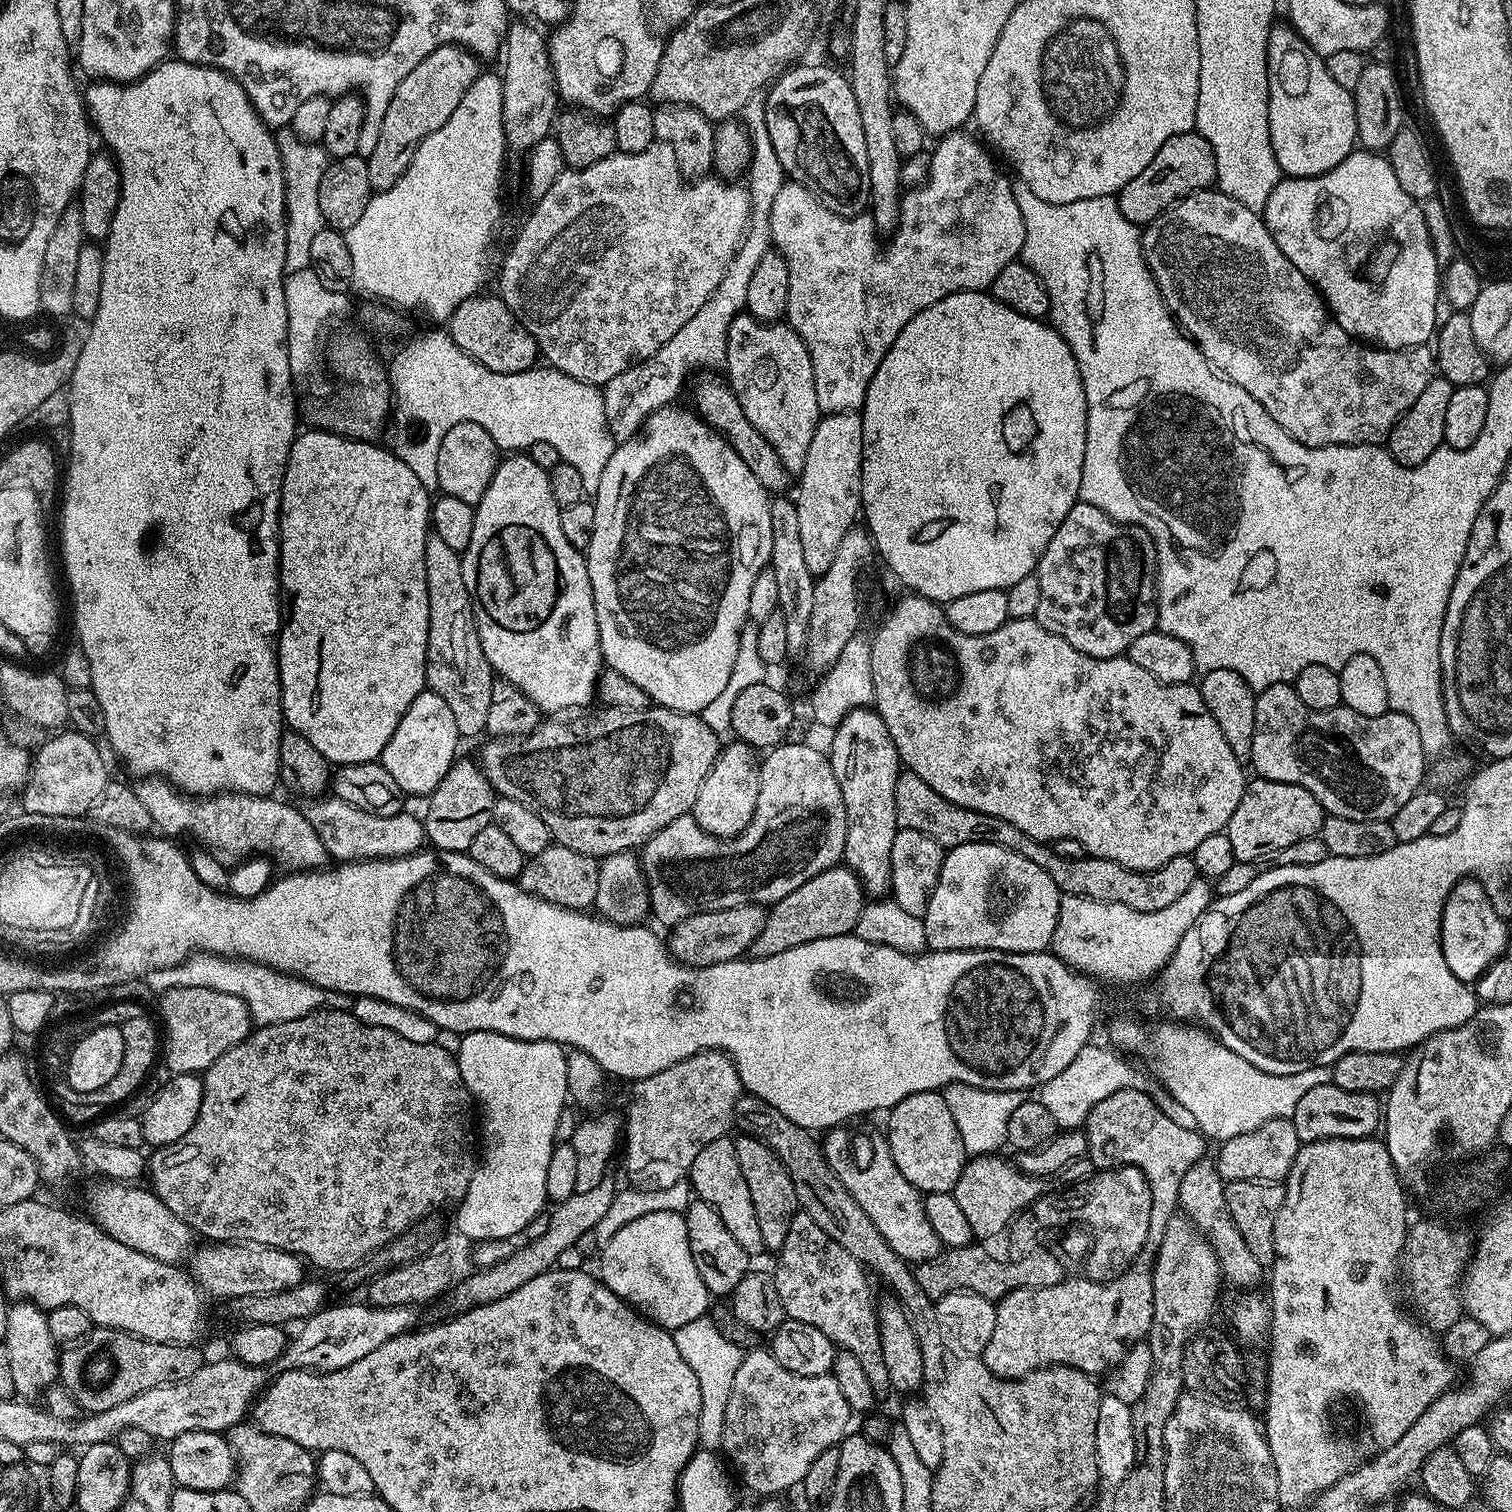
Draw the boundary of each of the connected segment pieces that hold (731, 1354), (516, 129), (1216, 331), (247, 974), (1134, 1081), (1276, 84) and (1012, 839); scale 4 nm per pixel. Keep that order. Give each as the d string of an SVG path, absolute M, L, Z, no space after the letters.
M705 1314L694 1318L694 1322L686 1322L686 1326L672 1332L674 1342L681 1352L682 1358L690 1365L690 1370L698 1374L698 1382L702 1386L702 1410L698 1422L700 1443L704 1450L716 1450L723 1442L725 1429L726 1404L730 1399L730 1390L734 1385L734 1376L742 1363L745 1353L732 1340L727 1340L720 1333L720 1328Z
M512 22L508 26L509 39L502 49L502 126L504 142L516 152L531 153L543 140L549 139L558 119L556 79L548 53L545 33L532 22Z
M1222 191L1195 192L1179 200L1177 204L1171 204L1161 216L1154 218L1143 229L1140 237L1140 249L1144 252L1144 261L1152 271L1152 277L1158 286L1164 305L1172 313L1181 329L1199 346L1200 353L1208 359L1208 363L1221 376L1225 376L1230 382L1242 386L1242 390L1246 390L1246 394L1250 394L1250 398L1254 398L1254 402L1261 404L1266 410L1266 414L1270 414L1270 418L1274 418L1274 422L1278 422L1278 426L1282 426L1282 430L1286 430L1286 434L1290 434L1290 438L1302 442L1306 446L1325 448L1331 444L1383 445L1387 441L1388 435L1392 433L1392 427L1396 425L1398 418L1402 414L1406 414L1406 410L1410 410L1410 406L1414 406L1414 402L1418 398L1418 394L1422 394L1426 382L1430 382L1432 377L1437 375L1436 353L1428 344L1419 344L1413 348L1365 346L1355 336L1346 334L1346 330L1342 330L1342 326L1338 326L1338 322L1329 312L1327 304L1324 303L1324 297L1316 291L1316 285L1306 278L1306 274L1302 274L1302 270L1298 270L1298 266L1294 266L1294 262L1290 262L1290 258L1286 258L1286 254L1282 254L1282 250L1278 250L1278 242L1274 242L1270 230L1264 225L1263 215L1242 205L1241 202L1235 201L1234 198L1228 197Z
M197 952L181 964L175 964L173 968L158 968L155 972L148 973L146 983L156 994L182 986L202 986L218 990L222 994L234 994L234 998L242 998L242 1002L246 1002L257 1025L290 1022L294 1018L302 1018L306 1014L316 1012L319 1008L347 1009L350 1004L349 997L343 992L317 988L306 980L289 976L286 972L277 972L275 968L267 968L265 964L255 964L253 960L238 960L217 956L211 952Z
M1095 1044L1083 1047L1065 1070L1039 1089L1038 1099L1053 1115L1057 1127L1064 1130L1076 1130L1083 1127L1085 1118L1098 1102L1102 1102L1103 1099L1117 1093L1120 1089L1134 1088L1147 1093L1166 1114L1166 1118L1172 1119L1179 1127L1185 1127L1186 1130L1198 1130L1198 1120L1190 1110L1186 1109L1186 1106L1182 1106L1147 1071L1142 1068L1140 1070L1134 1064L1135 1061L1115 1049L1109 1049L1100 1048Z
M1287 22L1273 23L1268 35L1268 96L1270 142L1273 144L1274 158L1285 177L1310 178L1326 174L1357 147L1352 93L1330 78L1324 57L1319 56Z
M907 770L901 771L894 786L894 810L897 829L918 830L934 838L934 842L938 842L946 850L963 844L993 844L1009 848L1011 852L1022 854L1022 858L1030 858L1034 866L1042 866L1042 870L1046 870L1046 874L1054 878L1061 893L1085 896L1111 904L1125 904L1130 906L1130 910L1166 910L1166 906L1178 902L1178 898L1182 898L1182 894L1186 894L1186 890L1190 890L1190 886L1194 886L1198 878L1191 856L1170 858L1170 862L1166 862L1166 866L1156 872L1135 872L1126 866L1118 866L1118 862L1110 862L1097 856L1086 855L1077 860L1059 857L1045 841L1030 838L1030 834L1022 834L1018 826L1010 826L1010 822L1002 822L1002 818L963 808L942 798L938 790L932 790L926 782L922 782L922 778L918 778L918 774Z

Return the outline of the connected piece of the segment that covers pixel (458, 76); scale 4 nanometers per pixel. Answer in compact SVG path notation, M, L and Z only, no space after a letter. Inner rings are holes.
M444 44L426 54L426 58L422 58L422 62L418 62L418 66L414 66L406 78L402 78L398 90L394 90L394 98L390 98L374 154L366 157L373 193L390 190L390 186L394 186L394 182L406 174L406 166L410 166L418 146L430 133L439 130L450 114L454 114L458 102L462 102L466 90L470 90L481 71L481 61L467 47Z

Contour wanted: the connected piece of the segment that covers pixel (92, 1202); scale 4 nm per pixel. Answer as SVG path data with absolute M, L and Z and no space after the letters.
M112 1179L102 1183L94 1185L88 1192L89 1215L102 1231L110 1234L110 1238L122 1242L122 1246L130 1246L130 1250L138 1250L138 1254L158 1258L158 1262L180 1266L191 1257L194 1251L192 1228L182 1222L182 1218L178 1218L178 1214L174 1214L155 1192Z

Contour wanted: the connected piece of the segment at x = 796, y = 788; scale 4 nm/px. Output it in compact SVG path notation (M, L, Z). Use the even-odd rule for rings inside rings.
M785 742L783 744L778 744L765 755L768 757L763 757L760 765L758 806L754 806L754 818L750 818L750 826L746 826L746 830L742 830L742 834L726 837L715 836L706 830L702 830L702 826L698 826L696 819L689 814L682 818L674 818L674 822L670 822L670 826L658 830L658 834L654 834L650 839L644 841L642 845L642 851L644 851L644 856L642 855L642 867L644 870L644 879L648 881L650 912L653 917L657 916L665 926L671 926L678 922L682 922L688 916L693 916L699 912L722 910L730 906L742 906L743 904L750 903L761 906L774 905L782 898L786 898L786 894L798 890L798 886L802 886L802 882L810 882L810 878L822 874L824 870L837 867L837 865L843 861L848 819L846 818L846 806L842 802L842 790L838 786L838 778L834 778L832 761L825 753L823 756L818 749L811 748L808 744L792 743L793 742Z

